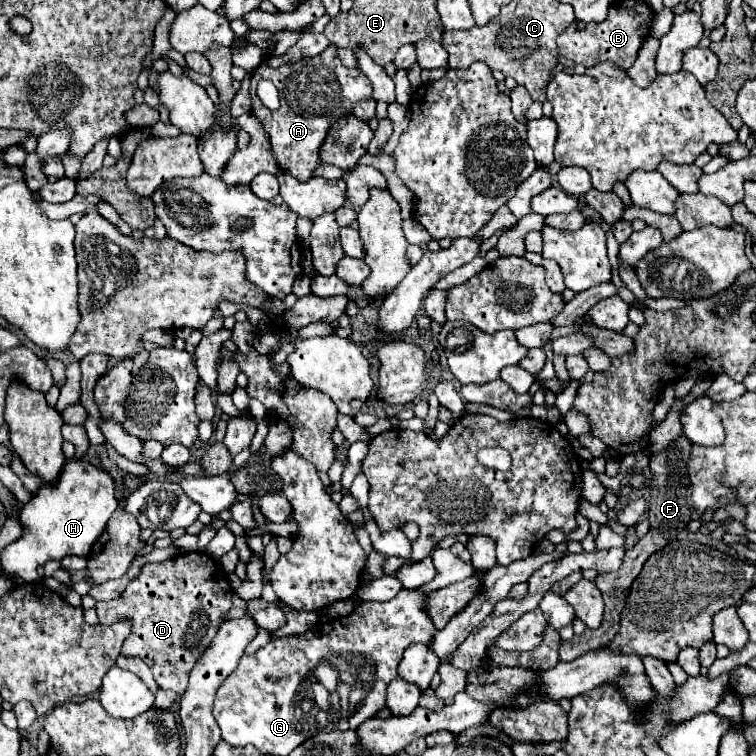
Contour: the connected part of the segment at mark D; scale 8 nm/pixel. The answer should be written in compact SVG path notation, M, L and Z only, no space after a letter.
M183 552L159 564L145 564L119 598L97 602L95 610L103 626L129 620L131 634L123 642L121 654L141 658L161 688L183 696L195 660L209 648L225 622L223 616L233 608L231 598L233 588L215 558L205 552Z

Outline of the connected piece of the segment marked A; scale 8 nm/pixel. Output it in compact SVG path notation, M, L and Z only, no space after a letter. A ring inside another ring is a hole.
M331 44L325 52L313 58L299 60L295 64L281 66L277 70L269 68L265 62L255 70L251 78L251 100L253 100L253 114L263 124L265 132L271 140L273 156L281 170L295 176L299 182L309 180L315 168L321 164L319 148L327 138L327 132L333 120L339 120L345 114L351 114L355 104L369 100L373 94L373 86L369 78L359 68L345 68L337 58L337 48ZM271 80L279 90L281 108L269 110L257 96L257 82Z

